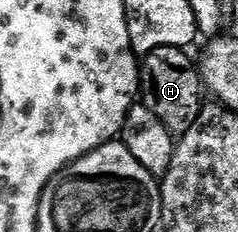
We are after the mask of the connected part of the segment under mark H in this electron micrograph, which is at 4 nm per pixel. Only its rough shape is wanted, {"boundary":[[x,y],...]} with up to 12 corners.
{"boundary":[[179,46],[139,62],[139,98],[175,136],[201,115],[201,71]]}

